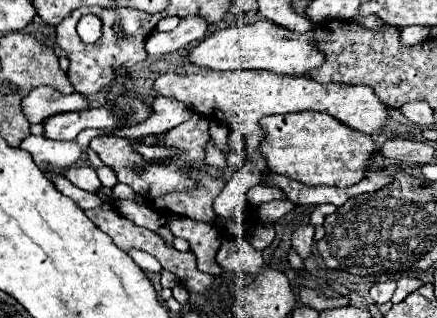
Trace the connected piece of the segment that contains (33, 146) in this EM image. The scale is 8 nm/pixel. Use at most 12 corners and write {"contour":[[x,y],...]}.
{"contour":[[81,131],[73,141],[29,135],[29,151],[45,175],[65,175],[107,131]]}

